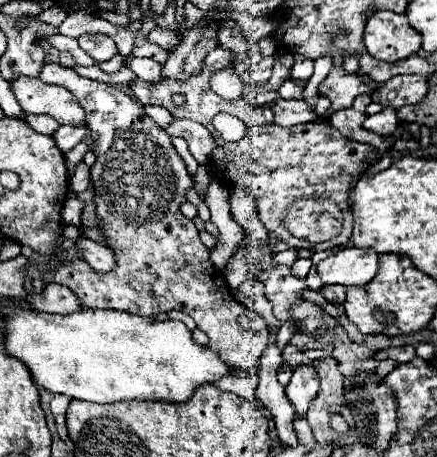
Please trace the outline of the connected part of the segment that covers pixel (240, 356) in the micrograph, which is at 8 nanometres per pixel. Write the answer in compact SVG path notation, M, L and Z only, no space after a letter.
M47 63L39 79L69 89L71 93L75 93L81 107L85 109L87 127L95 139L93 151L97 155L97 161L91 169L91 181L95 185L99 227L105 233L109 247L117 255L117 267L107 275L93 271L89 263L81 263L81 259L73 259L57 271L45 273L45 279L67 285L79 295L83 307L121 309L145 317L157 315L161 311L179 309L195 319L197 329L201 329L209 337L209 349L215 351L227 365L239 369L253 369L253 365L259 363L263 349L267 347L265 321L255 311L241 305L233 297L233 293L229 293L223 273L211 263L209 249L199 239L195 223L179 211L179 205L185 201L185 191L193 187L193 181L185 169L185 161L175 151L171 137L143 111L143 105L139 101L135 101L131 95L123 93L113 85L79 77L73 69L67 69L57 63Z

